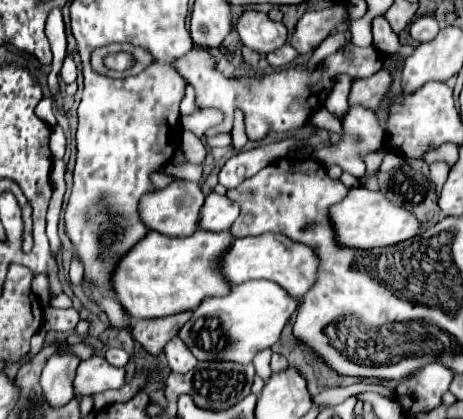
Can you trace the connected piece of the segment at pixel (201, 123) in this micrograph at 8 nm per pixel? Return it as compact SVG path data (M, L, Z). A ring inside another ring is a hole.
M199 108L192 116L182 118L182 130L192 130L198 138L204 138L206 130L219 125L224 119L223 113L215 108Z

